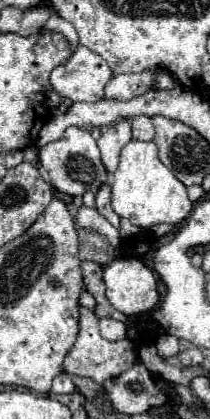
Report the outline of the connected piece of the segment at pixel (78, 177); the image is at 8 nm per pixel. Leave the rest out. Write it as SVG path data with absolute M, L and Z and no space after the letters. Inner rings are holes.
M68 127L62 139L52 141L40 149L40 163L50 173L52 185L66 195L84 195L86 191L98 191L100 185L106 181L106 169L100 161L100 151L96 139L90 131L80 127Z

